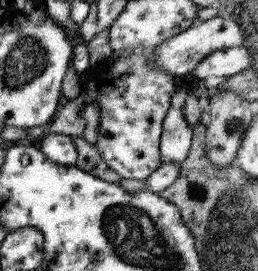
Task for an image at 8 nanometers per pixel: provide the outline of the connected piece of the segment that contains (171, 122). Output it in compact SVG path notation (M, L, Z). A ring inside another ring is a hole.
M182 86L175 92L172 108L163 122L163 135L160 141L160 156L164 164L181 164L190 153L193 128L190 127L182 108L191 92Z

